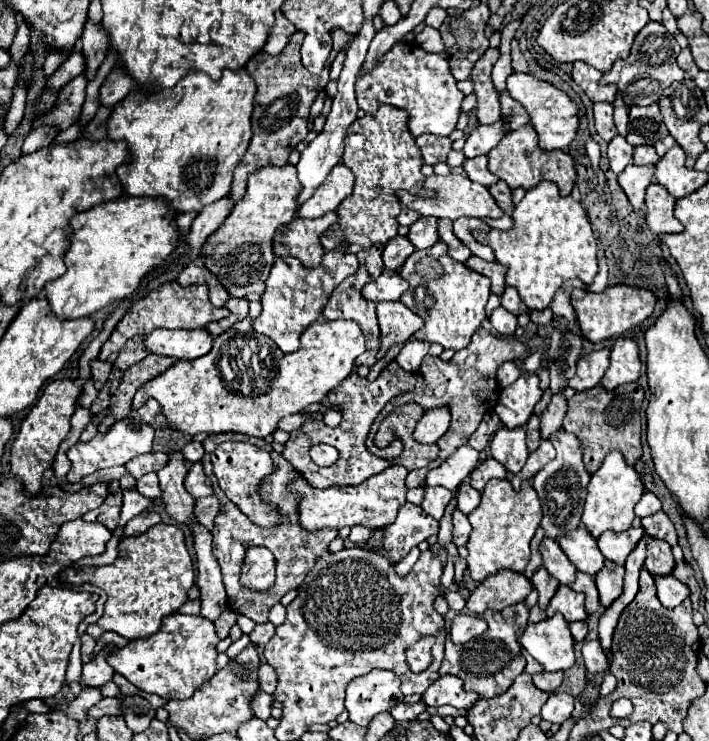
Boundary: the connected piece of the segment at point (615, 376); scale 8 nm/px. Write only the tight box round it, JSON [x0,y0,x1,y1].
[602,337,640,389]

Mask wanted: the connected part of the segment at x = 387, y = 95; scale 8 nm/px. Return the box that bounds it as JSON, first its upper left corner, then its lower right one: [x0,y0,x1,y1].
[356,43,466,137]

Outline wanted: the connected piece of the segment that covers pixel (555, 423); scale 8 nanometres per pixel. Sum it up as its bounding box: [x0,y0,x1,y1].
[540,393,566,439]

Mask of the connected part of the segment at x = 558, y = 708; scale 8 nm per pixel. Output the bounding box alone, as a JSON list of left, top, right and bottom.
[540,693,576,725]

